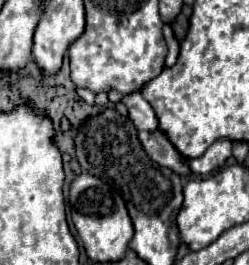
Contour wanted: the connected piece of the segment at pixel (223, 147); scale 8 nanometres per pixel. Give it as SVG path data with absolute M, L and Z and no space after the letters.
M219 139L199 159L189 159L187 163L193 173L209 175L209 173L217 171L219 167L223 167L230 156L232 156L232 142L228 139Z

